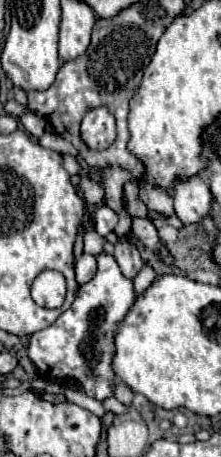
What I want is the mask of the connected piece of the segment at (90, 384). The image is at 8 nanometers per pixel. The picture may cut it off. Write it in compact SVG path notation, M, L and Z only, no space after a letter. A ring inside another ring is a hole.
M102 250L96 260L96 276L80 286L72 306L54 324L34 332L28 338L28 356L34 364L42 364L40 370L46 378L70 378L88 396L102 402L112 396L112 386L116 380L110 364L114 356L114 324L126 316L126 308L130 308L136 294L132 280L122 274L114 256Z

